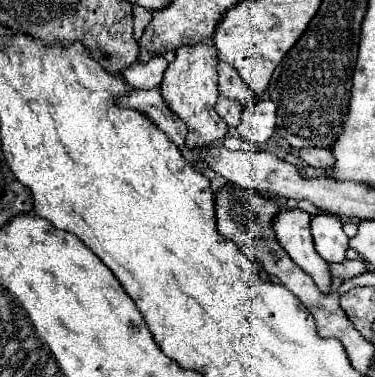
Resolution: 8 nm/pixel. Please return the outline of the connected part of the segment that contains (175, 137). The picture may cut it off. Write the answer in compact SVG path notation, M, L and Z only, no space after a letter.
M132 88L126 96L120 96L116 100L116 104L122 108L132 108L132 110L142 112L158 130L166 132L166 136L174 144L178 144L180 138L186 138L188 128L186 128L184 120L180 120L168 108L168 104L164 102L164 98L160 94L160 88L150 88L150 90Z

